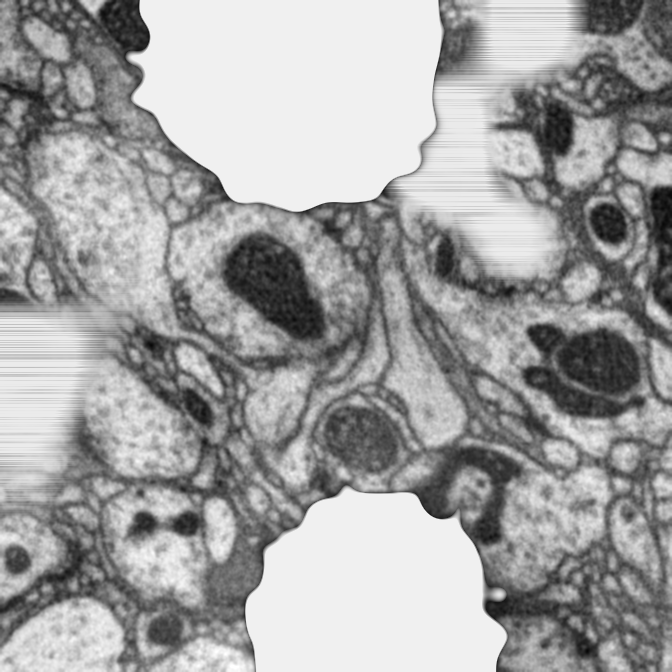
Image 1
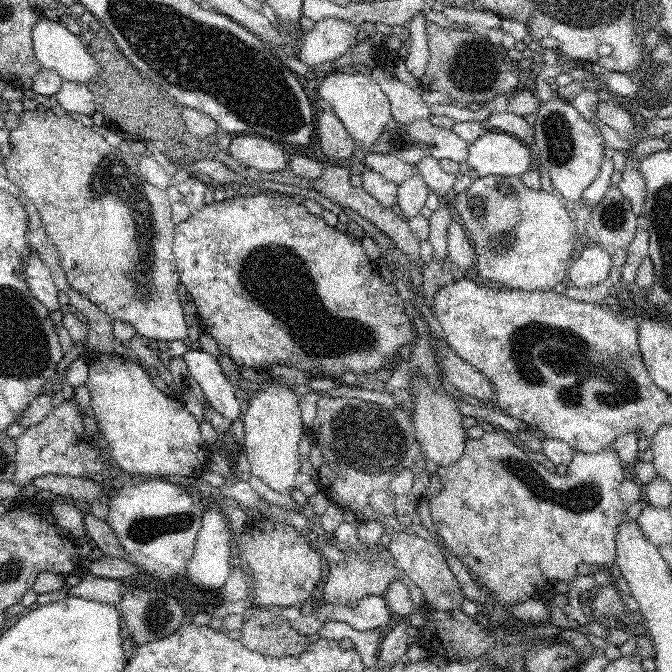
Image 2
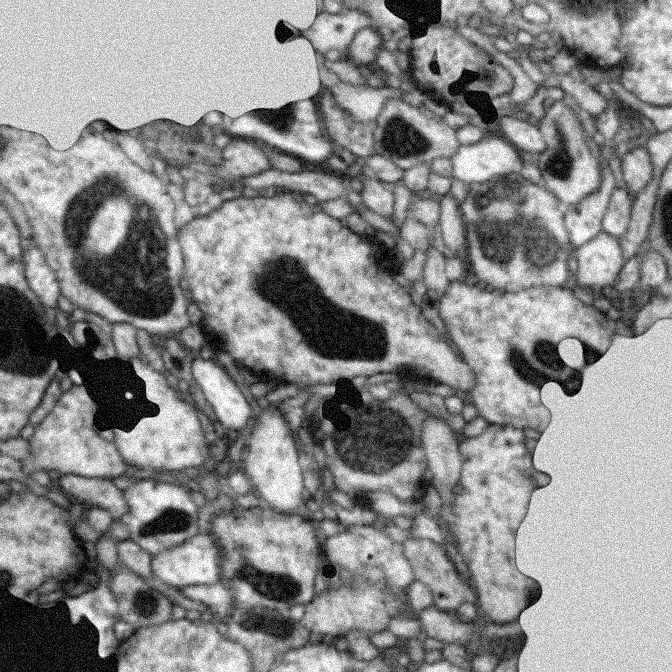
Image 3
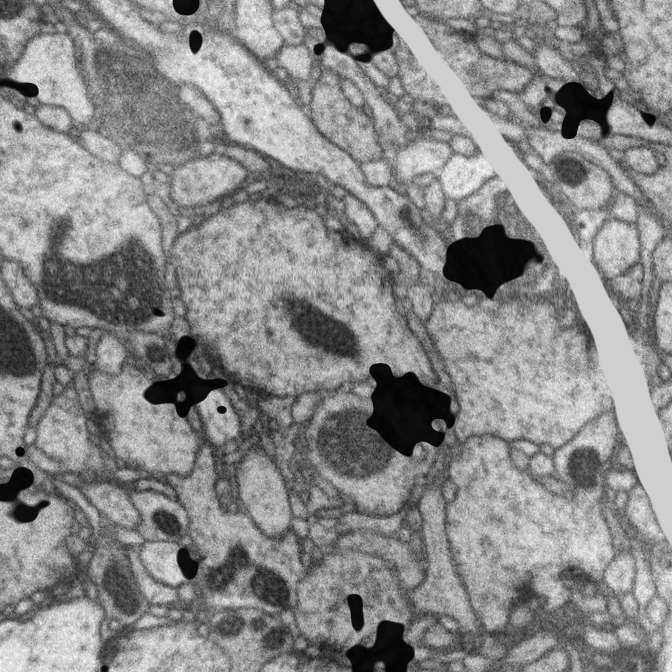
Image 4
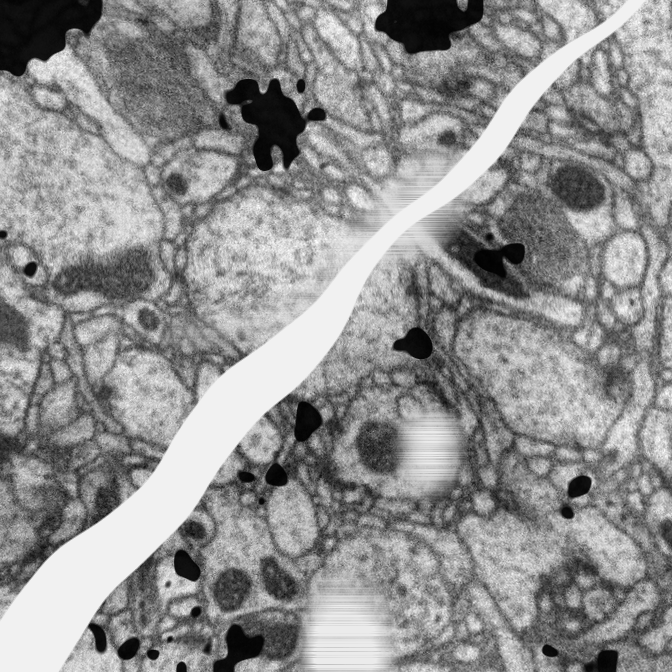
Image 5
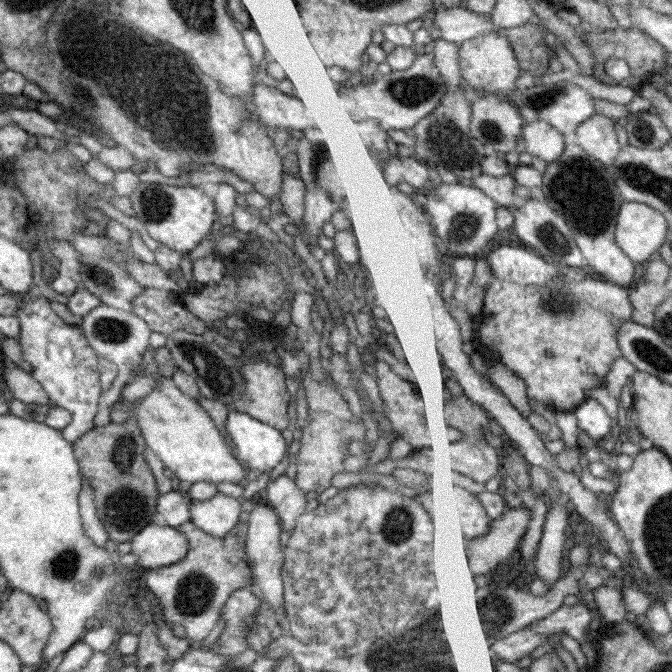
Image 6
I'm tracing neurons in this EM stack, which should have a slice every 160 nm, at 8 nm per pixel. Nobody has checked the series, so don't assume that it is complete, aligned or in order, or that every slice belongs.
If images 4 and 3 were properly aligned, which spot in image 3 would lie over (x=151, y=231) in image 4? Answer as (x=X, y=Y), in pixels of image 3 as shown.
(x=166, y=223)

